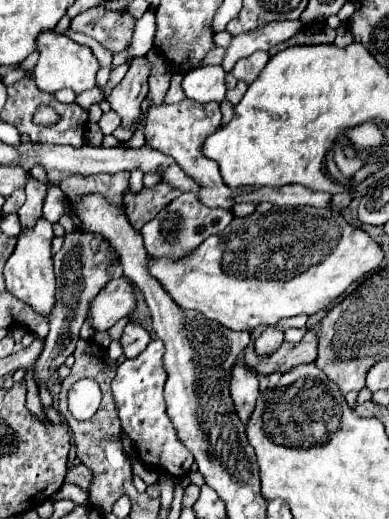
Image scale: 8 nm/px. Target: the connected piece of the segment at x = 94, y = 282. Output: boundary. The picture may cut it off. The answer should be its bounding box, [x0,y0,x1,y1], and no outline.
[35,229,117,383]

